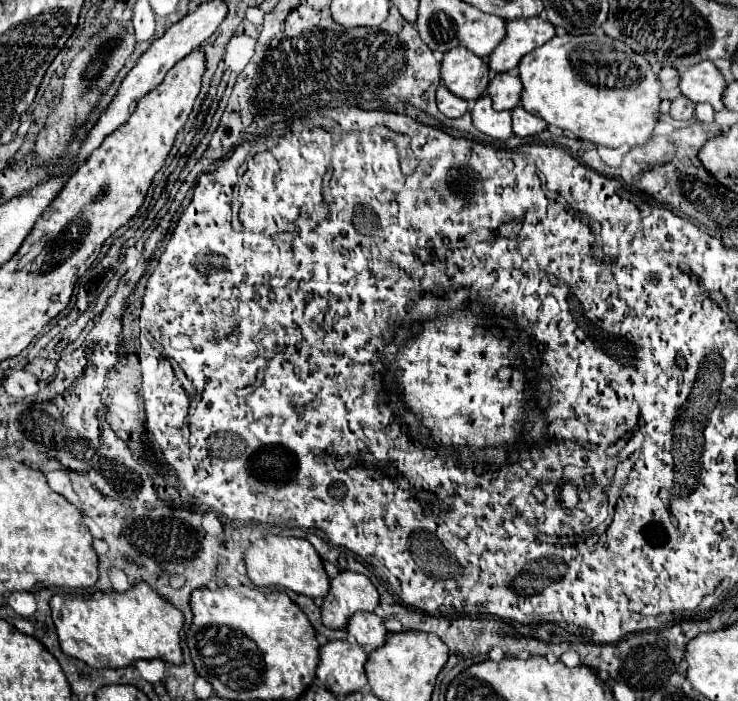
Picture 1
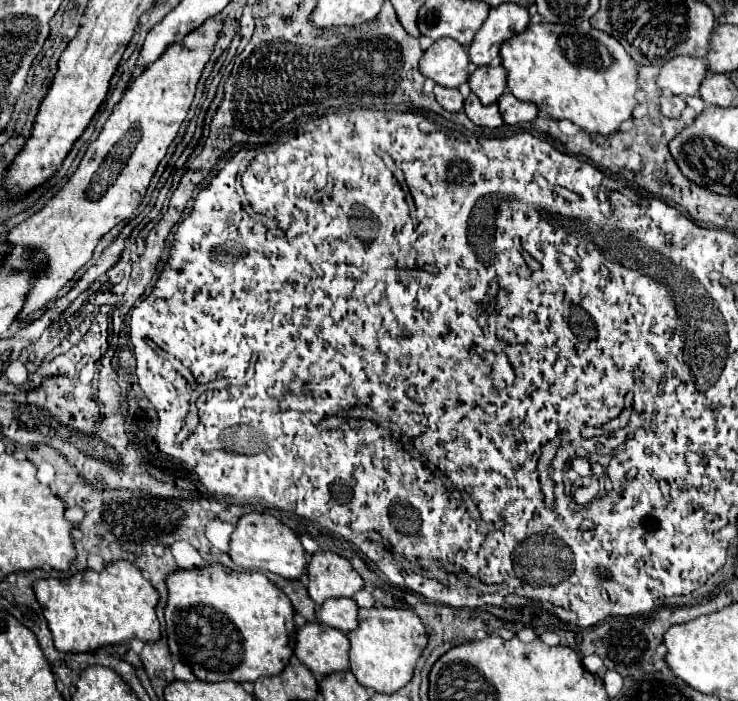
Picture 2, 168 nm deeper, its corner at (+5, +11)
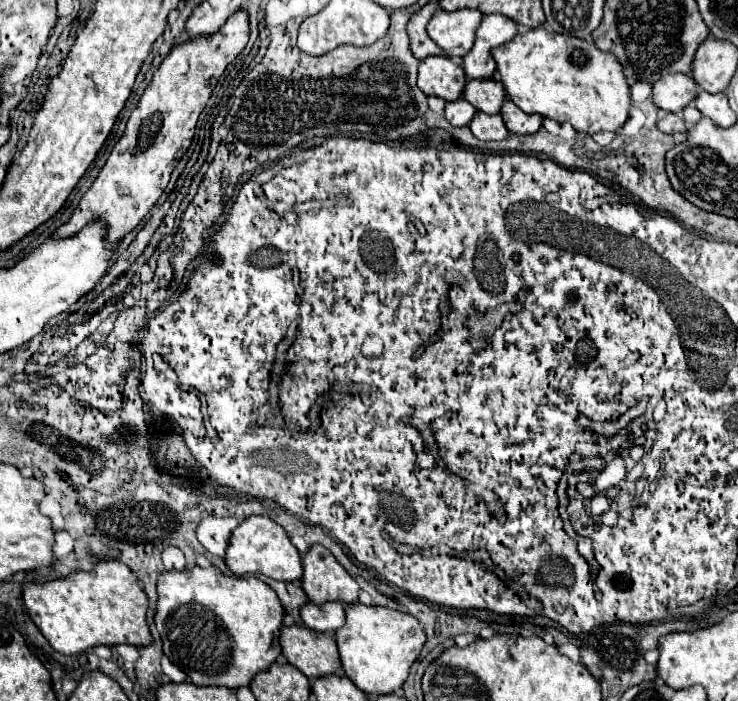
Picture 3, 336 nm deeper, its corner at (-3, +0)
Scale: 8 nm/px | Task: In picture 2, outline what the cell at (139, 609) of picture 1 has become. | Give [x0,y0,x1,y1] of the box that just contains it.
[34,562,162,652]

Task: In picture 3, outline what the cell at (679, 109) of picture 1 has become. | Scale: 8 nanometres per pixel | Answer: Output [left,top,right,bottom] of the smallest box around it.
[656,113,686,135]

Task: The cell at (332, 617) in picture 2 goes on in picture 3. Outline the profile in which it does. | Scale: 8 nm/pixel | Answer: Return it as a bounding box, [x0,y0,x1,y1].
[300,603,344,635]

